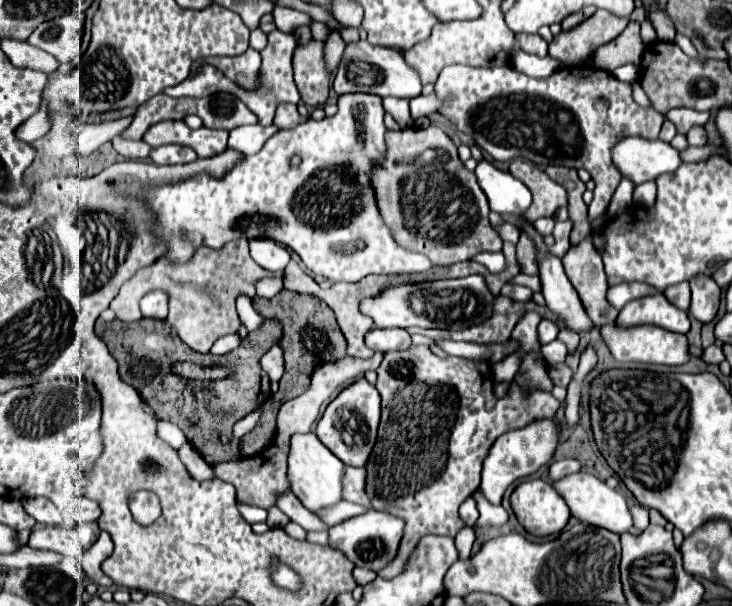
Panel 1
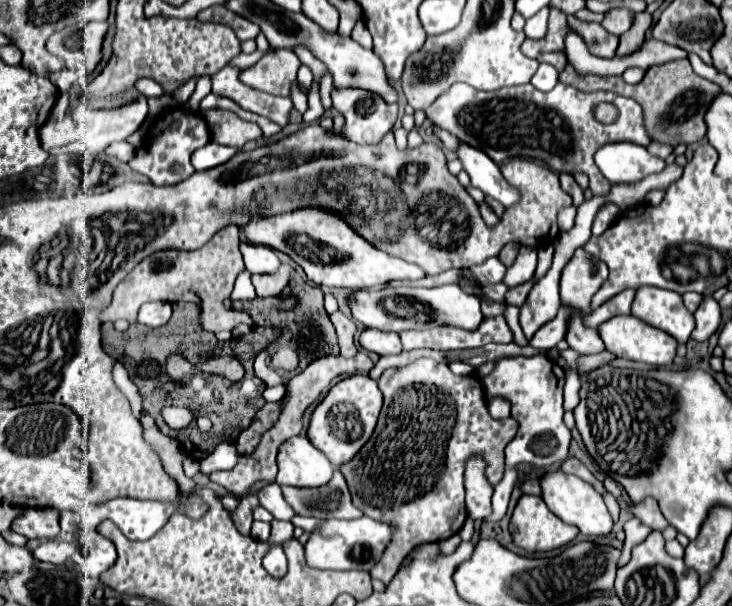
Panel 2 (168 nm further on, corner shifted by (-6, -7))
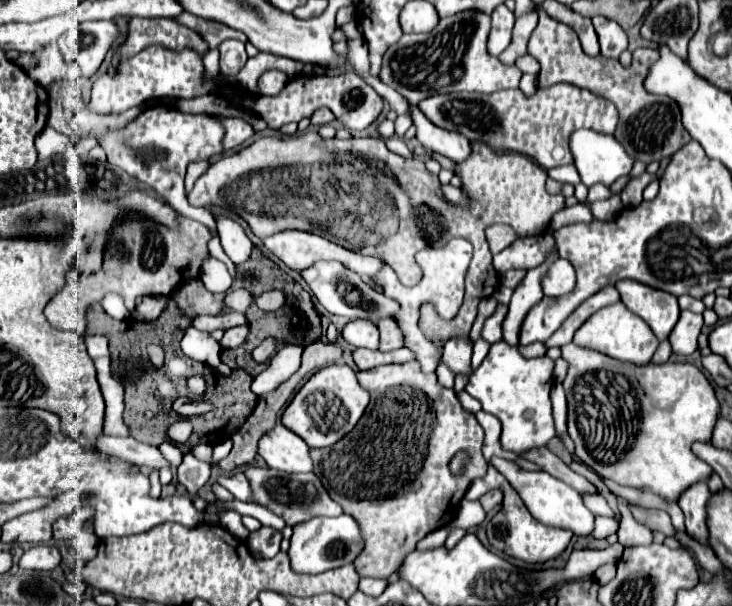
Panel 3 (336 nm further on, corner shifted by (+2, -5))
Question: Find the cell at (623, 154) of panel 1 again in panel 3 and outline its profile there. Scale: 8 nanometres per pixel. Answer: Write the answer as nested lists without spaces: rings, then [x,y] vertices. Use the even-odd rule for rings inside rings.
[[[580,129],[570,135],[570,153],[580,181],[586,187],[602,183],[610,187],[618,177],[630,173],[634,159],[612,135]]]

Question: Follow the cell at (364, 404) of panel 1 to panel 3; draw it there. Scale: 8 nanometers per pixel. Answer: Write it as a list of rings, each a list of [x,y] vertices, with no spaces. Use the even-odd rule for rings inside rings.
[[[328,365],[316,371],[292,397],[290,405],[282,413],[282,423],[300,435],[308,447],[328,447],[340,441],[354,429],[362,417],[370,397],[368,391],[356,381],[356,373],[348,365]]]

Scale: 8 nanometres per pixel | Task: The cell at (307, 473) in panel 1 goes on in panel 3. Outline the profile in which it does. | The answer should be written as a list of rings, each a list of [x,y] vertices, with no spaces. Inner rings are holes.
[[[280,421],[258,441],[258,455],[264,457],[268,467],[286,473],[304,473],[312,469],[308,445]]]

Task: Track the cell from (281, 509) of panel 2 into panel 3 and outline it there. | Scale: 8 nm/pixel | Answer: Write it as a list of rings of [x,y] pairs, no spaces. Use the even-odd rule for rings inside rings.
[[[234,473],[234,475],[230,475],[230,477],[226,477],[226,475],[220,475],[218,477],[218,483],[222,485],[222,487],[226,487],[236,499],[240,499],[240,501],[250,501],[250,497],[252,497],[252,489],[250,489],[250,485],[248,485],[248,479],[244,477],[244,473]]]

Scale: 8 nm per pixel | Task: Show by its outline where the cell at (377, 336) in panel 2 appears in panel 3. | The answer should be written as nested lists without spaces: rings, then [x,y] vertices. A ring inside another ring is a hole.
[[[354,319],[344,325],[342,337],[352,347],[378,349],[378,327],[368,319]]]

